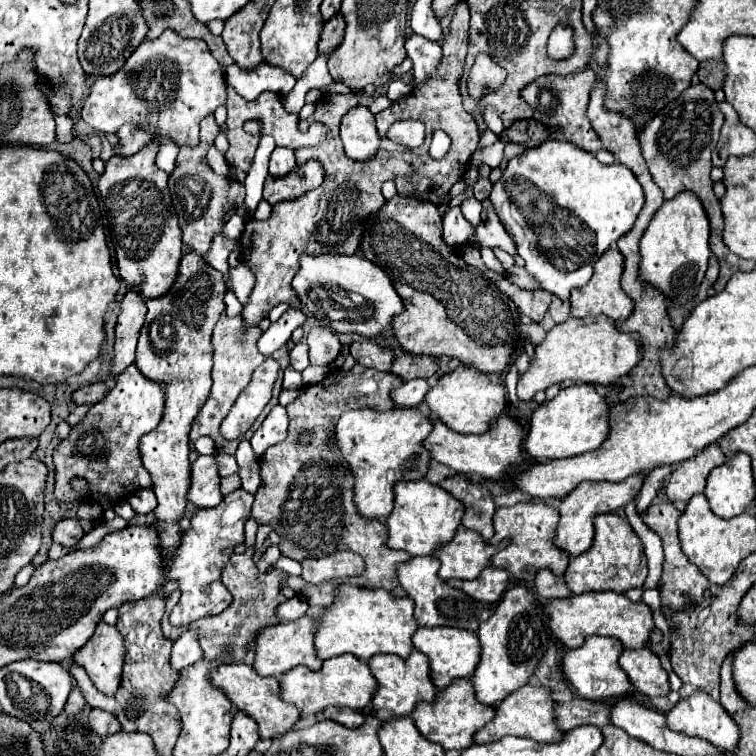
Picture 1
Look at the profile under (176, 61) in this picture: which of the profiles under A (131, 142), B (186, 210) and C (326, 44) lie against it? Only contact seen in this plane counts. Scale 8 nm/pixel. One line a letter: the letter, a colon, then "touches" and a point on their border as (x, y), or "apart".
A: touches (138, 124)
B: touches (199, 133)
C: apart

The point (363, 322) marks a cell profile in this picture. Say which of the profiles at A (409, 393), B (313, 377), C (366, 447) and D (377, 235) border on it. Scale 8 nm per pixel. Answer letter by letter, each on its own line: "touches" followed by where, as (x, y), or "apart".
A: apart
B: apart
C: apart
D: touches (392, 284)

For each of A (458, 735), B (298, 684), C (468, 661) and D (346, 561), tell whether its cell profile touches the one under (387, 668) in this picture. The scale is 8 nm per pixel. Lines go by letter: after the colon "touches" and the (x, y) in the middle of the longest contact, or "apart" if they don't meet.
A: touches (424, 702)
B: touches (376, 682)
C: touches (429, 667)
D: apart

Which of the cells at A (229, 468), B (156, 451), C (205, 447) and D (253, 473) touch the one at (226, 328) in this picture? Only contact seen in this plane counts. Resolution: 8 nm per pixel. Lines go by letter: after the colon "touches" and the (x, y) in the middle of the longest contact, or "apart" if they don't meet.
A: touches (226, 453)
B: touches (211, 379)
C: touches (207, 437)
D: touches (237, 447)

